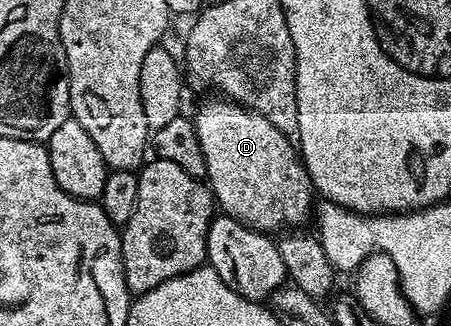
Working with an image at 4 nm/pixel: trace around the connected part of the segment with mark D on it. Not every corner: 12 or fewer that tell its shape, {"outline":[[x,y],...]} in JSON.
{"outline":[[227,98],[194,123],[219,211],[303,229],[314,189],[297,145]]}

